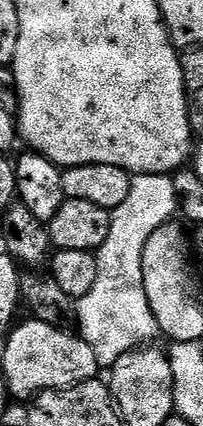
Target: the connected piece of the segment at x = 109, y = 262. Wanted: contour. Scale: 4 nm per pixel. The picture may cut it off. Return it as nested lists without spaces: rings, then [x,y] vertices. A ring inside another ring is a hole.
[[[135,175],[130,183],[127,201],[111,211],[107,241],[103,241],[95,253],[99,265],[99,273],[95,273],[95,289],[75,303],[79,334],[91,349],[95,349],[97,366],[101,369],[110,369],[118,355],[152,344],[152,339],[158,338],[157,322],[143,289],[143,245],[147,245],[155,229],[170,222],[179,211],[175,185],[170,176]]]

